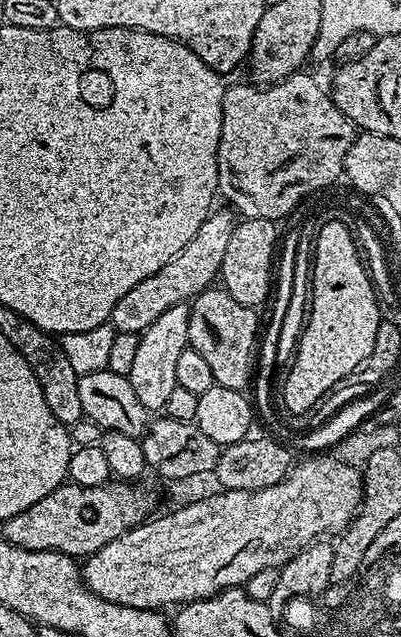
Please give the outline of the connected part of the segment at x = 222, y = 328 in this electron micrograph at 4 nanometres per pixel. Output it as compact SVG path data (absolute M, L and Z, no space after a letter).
M210 287L192 298L188 308L188 343L191 349L198 351L198 355L206 358L217 385L244 391L247 385L249 388L253 384L258 334L262 329L262 321L256 318L256 313L253 306L238 303L238 299L222 287Z

